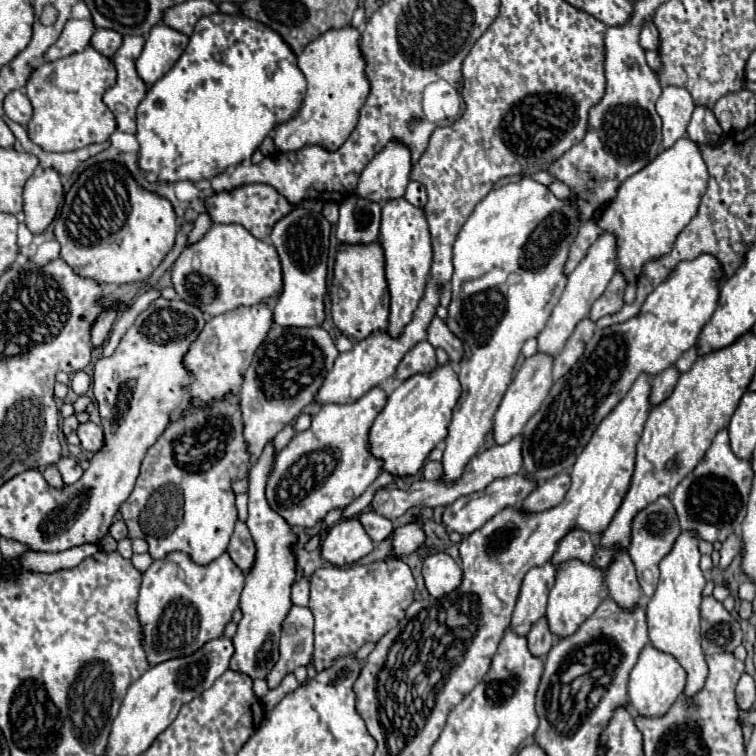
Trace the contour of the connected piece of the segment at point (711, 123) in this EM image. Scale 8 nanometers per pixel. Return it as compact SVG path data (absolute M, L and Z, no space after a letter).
M696 107L694 109L690 125L688 125L686 131L688 131L688 139L692 139L698 145L702 145L702 143L716 145L724 137L714 113L710 109L706 109L706 107Z

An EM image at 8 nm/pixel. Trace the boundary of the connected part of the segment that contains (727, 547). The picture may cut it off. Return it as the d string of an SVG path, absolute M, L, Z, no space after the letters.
M732 533L724 543L722 543L722 549L720 549L720 571L726 571L730 561L734 559L736 553L740 553L742 549L742 541L738 539L736 533Z

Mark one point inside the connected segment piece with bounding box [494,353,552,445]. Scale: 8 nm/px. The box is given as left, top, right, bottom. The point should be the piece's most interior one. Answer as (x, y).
(529, 388)

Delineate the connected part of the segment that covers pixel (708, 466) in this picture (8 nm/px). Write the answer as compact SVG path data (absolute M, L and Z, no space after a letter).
M722 429L712 441L712 447L706 451L704 459L696 465L696 469L686 475L680 485L670 495L670 501L676 509L680 529L692 531L698 539L704 541L724 541L736 527L742 523L746 515L746 503L752 485L752 465L750 461L740 461L728 441L728 431Z

